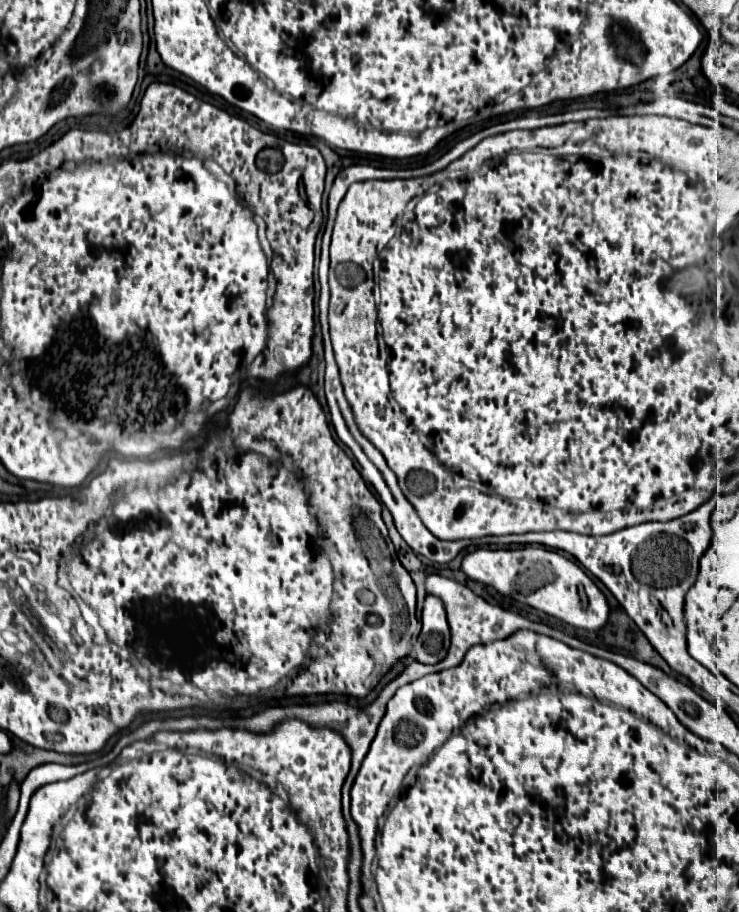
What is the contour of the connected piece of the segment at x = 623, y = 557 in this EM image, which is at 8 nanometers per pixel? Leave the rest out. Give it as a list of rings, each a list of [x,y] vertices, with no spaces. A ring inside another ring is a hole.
[[[686,516],[670,522],[646,522],[634,528],[624,528],[608,536],[584,536],[576,532],[528,532],[510,536],[480,538],[492,544],[540,544],[556,550],[570,552],[586,570],[604,582],[604,586],[624,606],[628,616],[646,634],[658,654],[674,668],[674,672],[686,676],[694,684],[696,662],[686,650],[684,638],[684,594],[690,590],[698,576],[698,560],[708,550],[710,542],[686,542]],[[650,598],[656,598],[660,606],[670,614],[672,626],[668,626],[660,610]]]

